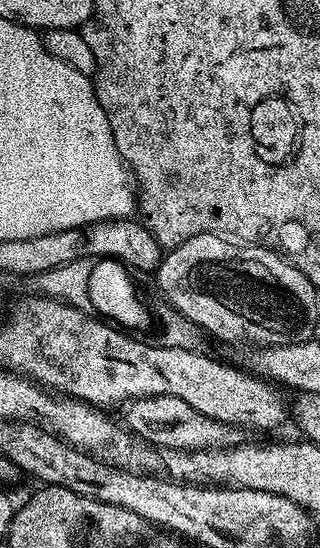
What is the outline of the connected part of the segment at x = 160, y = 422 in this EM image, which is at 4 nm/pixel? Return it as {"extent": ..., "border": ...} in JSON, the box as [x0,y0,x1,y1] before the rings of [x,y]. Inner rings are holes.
{"extent":[122,394,244,452],"border":[[[157,394],[156,396],[139,396],[122,405],[122,423],[128,432],[138,436],[146,444],[159,450],[169,452],[192,452],[193,450],[211,450],[213,448],[232,448],[244,443],[244,429],[225,422],[217,422],[193,410],[185,398],[173,398],[173,394]]]}

